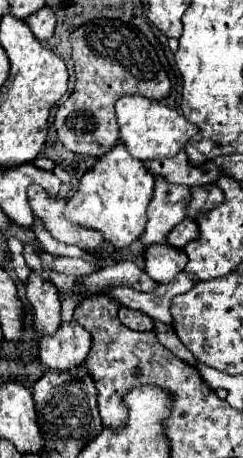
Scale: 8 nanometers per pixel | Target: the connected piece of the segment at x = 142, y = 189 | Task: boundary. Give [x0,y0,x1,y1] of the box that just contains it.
[64,142,154,248]

